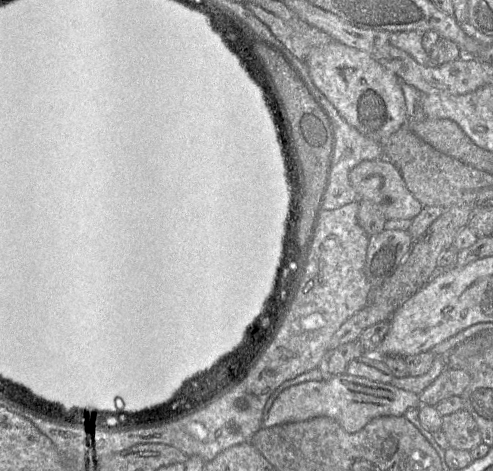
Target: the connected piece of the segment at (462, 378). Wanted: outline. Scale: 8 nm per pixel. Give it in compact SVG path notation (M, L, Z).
M445 368L444 371L420 394L421 405L436 406L442 400L460 396L470 384L470 375L459 369Z

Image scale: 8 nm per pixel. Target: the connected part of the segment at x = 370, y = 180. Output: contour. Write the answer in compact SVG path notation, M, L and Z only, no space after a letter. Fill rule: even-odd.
M387 159L361 162L350 171L349 179L359 200L379 205L387 220L412 220L423 208L408 190L399 169Z

